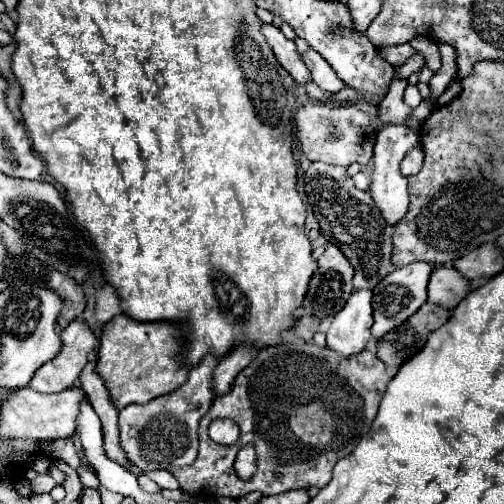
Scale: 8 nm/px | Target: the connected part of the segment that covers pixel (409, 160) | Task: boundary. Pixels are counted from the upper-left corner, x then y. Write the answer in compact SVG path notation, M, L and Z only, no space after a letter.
M416 145L416 147L410 149L410 151L406 153L406 157L402 159L402 163L400 163L400 173L402 173L402 175L414 175L416 171L422 169L422 161L424 161L422 147Z

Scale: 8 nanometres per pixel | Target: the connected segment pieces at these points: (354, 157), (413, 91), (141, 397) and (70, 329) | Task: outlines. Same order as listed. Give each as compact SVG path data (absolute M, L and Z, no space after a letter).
M306 105L296 113L296 133L302 151L310 161L348 167L352 163L366 165L372 159L378 125L356 105Z
M406 85L406 89L404 89L404 103L410 107L410 109L416 109L418 105L420 105L420 101L422 101L422 95L418 93L418 89L416 89L416 85Z
M126 313L116 315L104 325L98 349L96 371L104 379L114 405L118 409L130 403L148 403L154 397L174 391L188 379L190 365L184 363L182 353L186 349L186 325L160 323L160 321L136 321Z
M82 319L72 321L60 333L62 349L60 353L44 363L32 377L30 387L40 393L58 393L80 381L80 373L88 363L88 353L96 347L96 335L90 325Z

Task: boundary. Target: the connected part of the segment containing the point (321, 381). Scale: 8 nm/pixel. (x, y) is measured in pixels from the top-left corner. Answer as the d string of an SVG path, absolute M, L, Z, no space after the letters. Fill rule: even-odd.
M302 341L302 343L280 343L280 345L272 345L272 347L264 347L258 351L258 355L254 357L252 365L248 365L246 369L242 369L240 375L236 375L232 387L228 393L224 395L216 395L214 399L214 405L212 409L206 413L206 417L200 421L200 453L196 457L196 461L188 467L180 467L180 469L172 469L170 473L176 477L176 481L180 483L180 489L194 495L194 497L200 497L200 499L210 499L210 497L230 497L230 499L238 499L250 491L260 491L262 495L278 495L278 493L284 493L284 491L290 491L290 489L310 489L310 487L324 487L330 479L332 479L332 469L336 465L336 461L340 457L346 457L354 451L354 447L360 443L360 439L370 431L370 425L378 413L378 405L382 401L382 395L386 391L386 385L388 385L390 377L384 369L384 363L378 359L378 355L374 351L360 351L358 355L352 355L352 357L340 357L336 351L328 349L328 347L320 347L316 343L308 343L308 341ZM218 417L228 417L232 421L236 421L240 425L240 443L238 445L232 445L232 447L222 447L218 443L214 443L210 437L208 437L208 425L212 419L218 419ZM242 445L254 445L256 449L256 459L258 459L258 471L256 475L250 479L250 481L236 481L236 473L234 473L234 459L236 459L236 453L240 451Z

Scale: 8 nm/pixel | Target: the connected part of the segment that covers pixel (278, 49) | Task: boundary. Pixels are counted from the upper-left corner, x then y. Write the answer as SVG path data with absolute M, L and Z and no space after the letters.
M264 25L262 33L266 35L266 41L268 41L268 45L272 47L276 59L278 59L280 65L294 77L294 81L296 81L298 85L306 85L306 83L310 83L312 77L310 77L308 67L304 65L302 57L298 55L294 41L286 39L286 37L282 35L282 31L276 29L274 25Z

